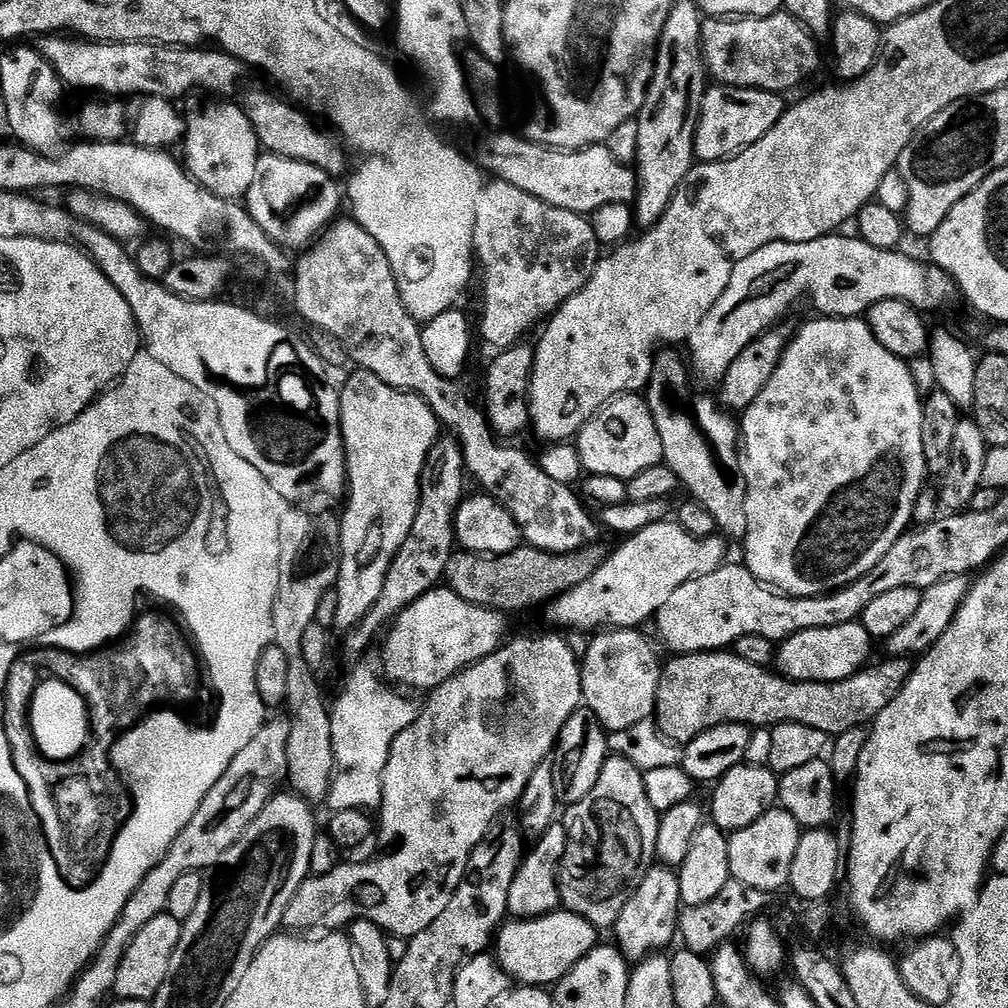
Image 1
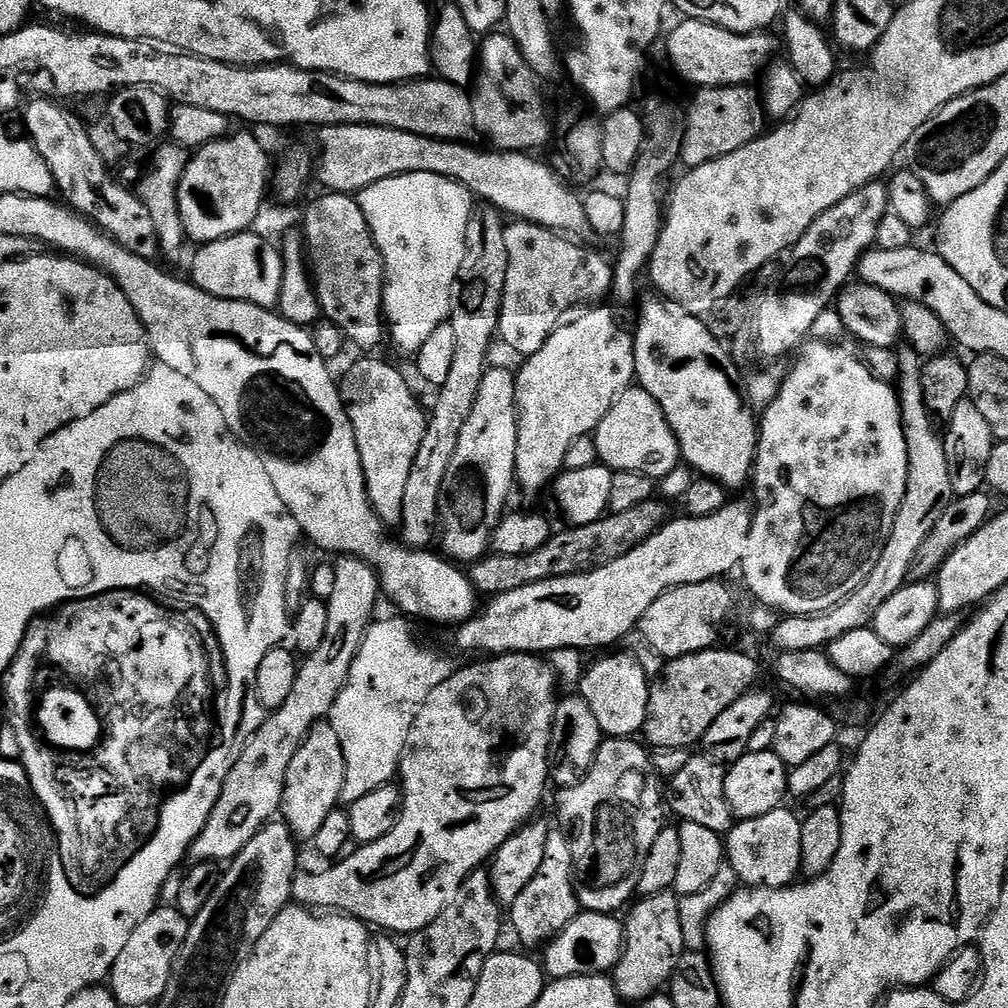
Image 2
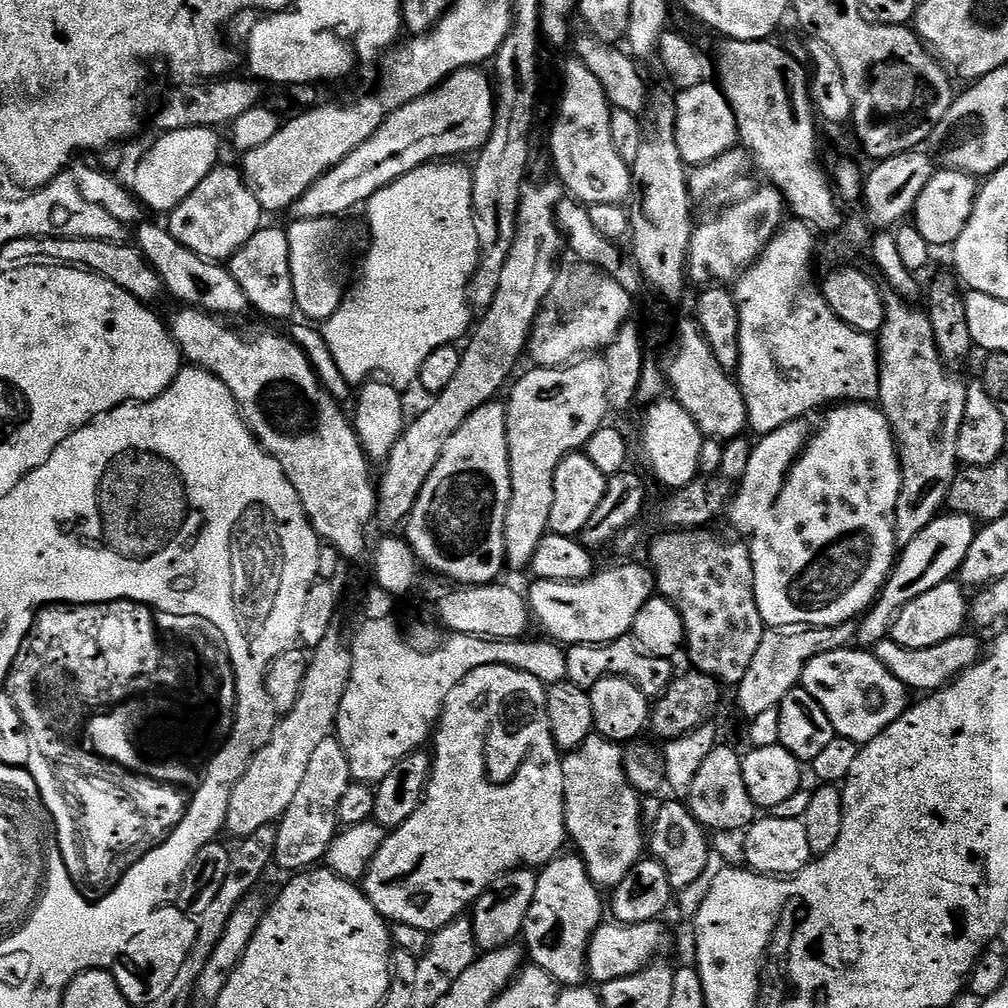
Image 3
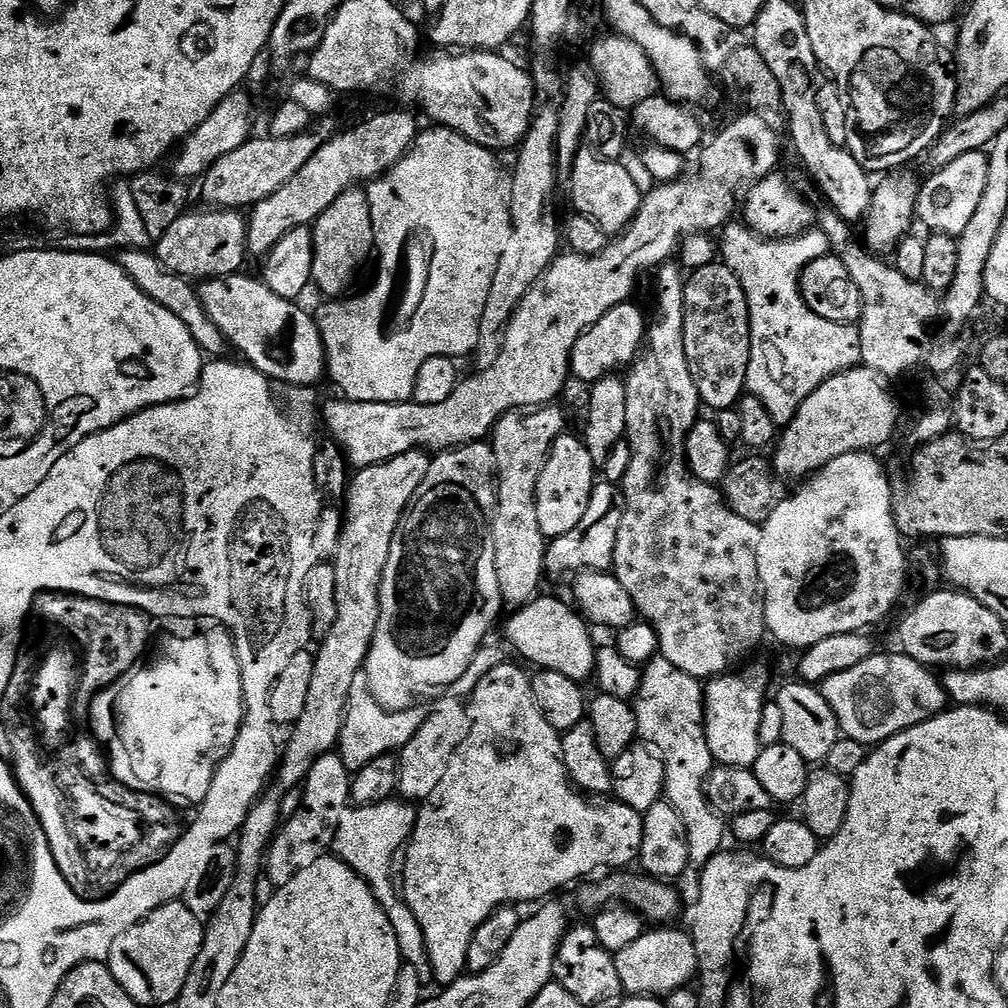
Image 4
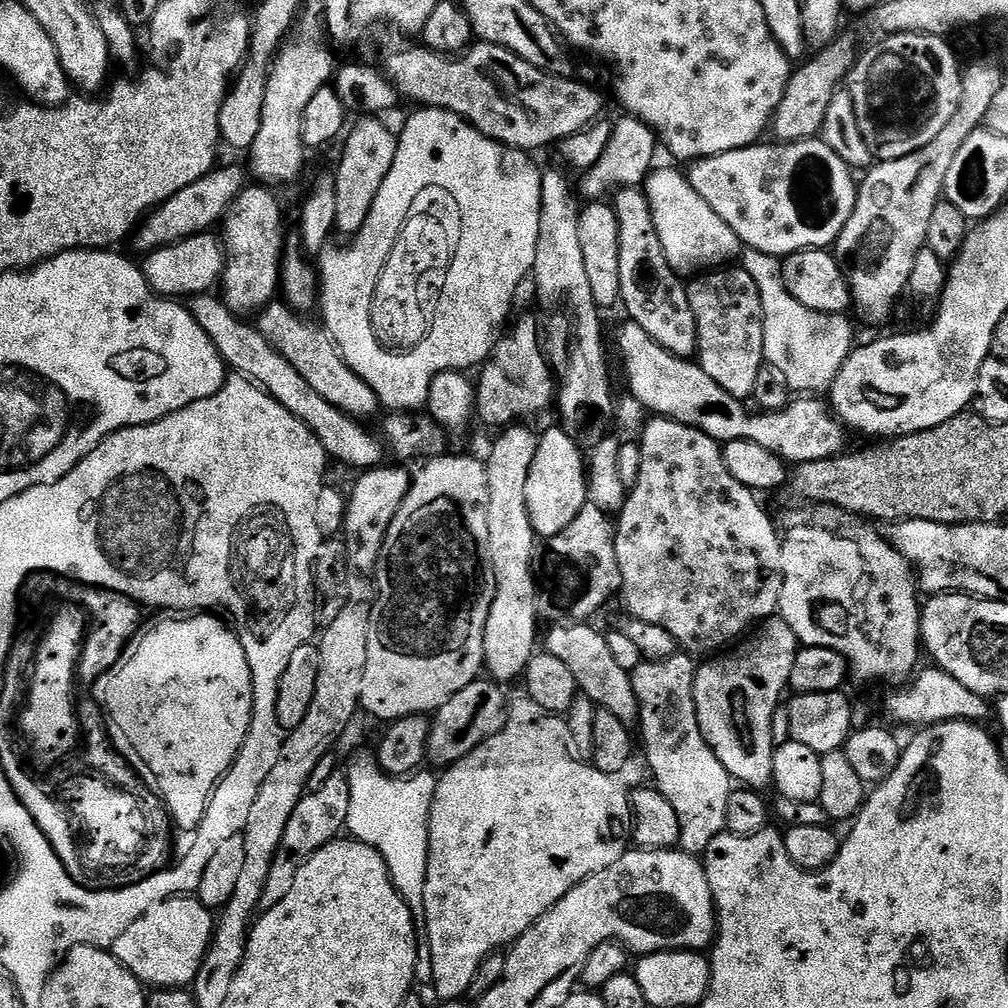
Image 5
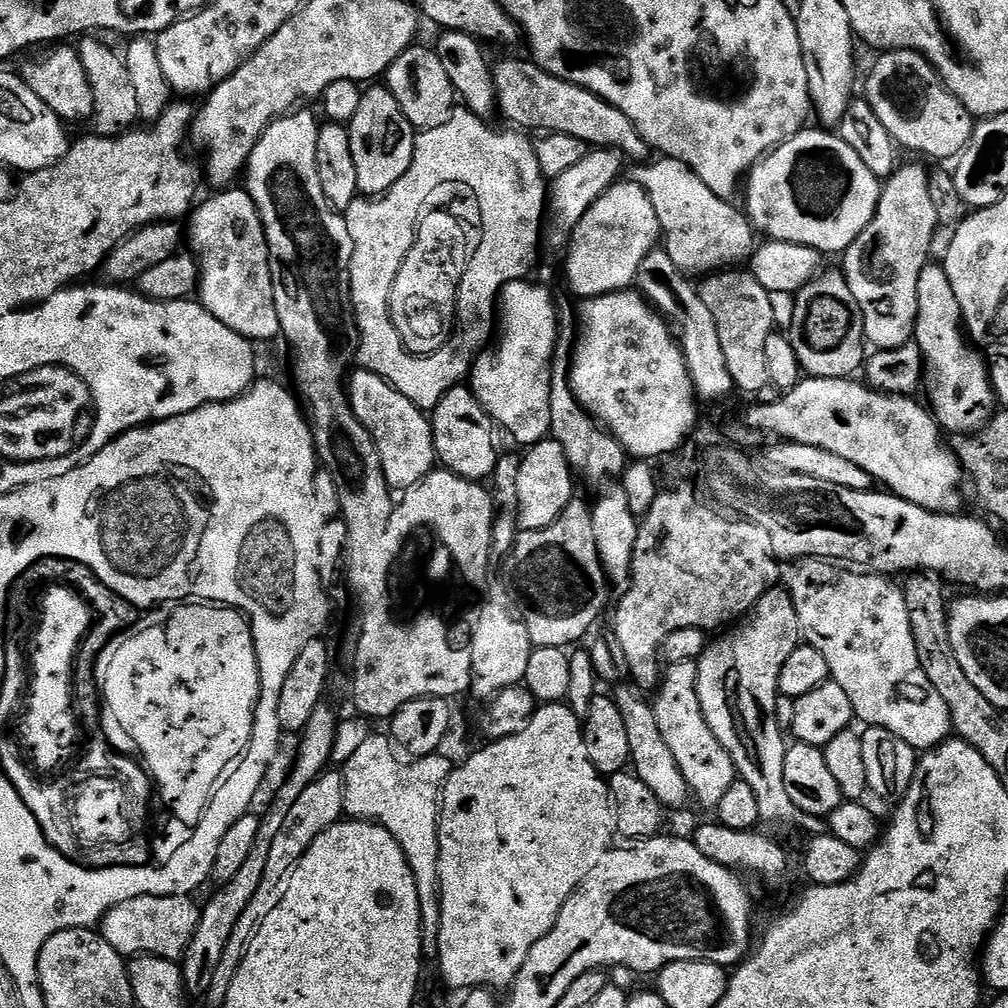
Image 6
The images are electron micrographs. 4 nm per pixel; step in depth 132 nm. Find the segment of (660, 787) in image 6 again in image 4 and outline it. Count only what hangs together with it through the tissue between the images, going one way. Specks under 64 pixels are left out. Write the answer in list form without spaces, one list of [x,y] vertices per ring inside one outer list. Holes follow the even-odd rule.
[[[537,595],[523,606],[517,607],[520,609],[509,618],[508,625],[504,628],[508,635],[507,643],[513,649],[516,647],[530,663],[537,664],[537,669],[558,670],[566,674],[566,678],[581,682],[592,680],[596,672],[598,644],[592,641],[593,629],[589,621],[571,603],[568,605],[564,600],[544,595]]]

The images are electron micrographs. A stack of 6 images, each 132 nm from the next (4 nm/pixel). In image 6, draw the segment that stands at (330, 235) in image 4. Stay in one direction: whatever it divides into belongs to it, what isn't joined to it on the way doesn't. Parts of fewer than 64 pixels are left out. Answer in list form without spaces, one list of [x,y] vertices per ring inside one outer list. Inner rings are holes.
[[[386,86],[363,89],[358,111],[346,127],[350,134],[350,154],[354,154],[354,170],[358,174],[358,193],[368,198],[379,198],[392,189],[394,182],[398,182],[406,170],[410,170],[417,133],[406,114],[402,114],[398,98],[394,98]]]

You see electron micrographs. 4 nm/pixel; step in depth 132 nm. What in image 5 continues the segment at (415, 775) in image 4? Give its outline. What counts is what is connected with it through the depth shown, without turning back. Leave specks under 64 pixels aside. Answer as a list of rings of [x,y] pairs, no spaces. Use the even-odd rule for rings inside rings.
[[[477,678],[466,690],[458,690],[450,702],[437,708],[431,717],[432,729],[428,739],[427,763],[437,764],[440,770],[449,764],[457,764],[466,754],[470,754],[486,738],[504,729],[504,722],[508,719],[510,700],[504,697],[499,683],[488,678]]]

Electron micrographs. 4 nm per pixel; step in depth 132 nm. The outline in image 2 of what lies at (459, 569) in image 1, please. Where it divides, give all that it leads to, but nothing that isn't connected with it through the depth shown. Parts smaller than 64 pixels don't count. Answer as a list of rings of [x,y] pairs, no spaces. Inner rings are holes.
[[[653,498],[630,510],[605,514],[598,522],[590,522],[590,526],[565,527],[565,532],[557,531],[542,546],[538,546],[538,550],[530,554],[489,554],[471,565],[471,582],[477,593],[484,595],[485,592],[485,597],[491,598],[501,596],[503,592],[518,590],[522,586],[530,586],[534,582],[593,572],[596,568],[622,558],[622,554],[630,554],[634,546],[646,542],[646,538],[650,538],[659,528],[664,527],[670,519],[667,507],[669,508],[669,505],[663,499]]]

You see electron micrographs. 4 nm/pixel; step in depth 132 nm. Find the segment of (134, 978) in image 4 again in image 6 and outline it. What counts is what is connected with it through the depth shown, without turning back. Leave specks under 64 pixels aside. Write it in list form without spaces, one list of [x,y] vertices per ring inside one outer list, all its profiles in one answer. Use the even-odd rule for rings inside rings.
[[[191,895],[130,898],[130,902],[122,902],[104,915],[98,931],[125,958],[161,956],[179,961],[186,946],[190,946],[190,938],[194,938],[194,930],[200,921],[201,905],[192,899]]]

